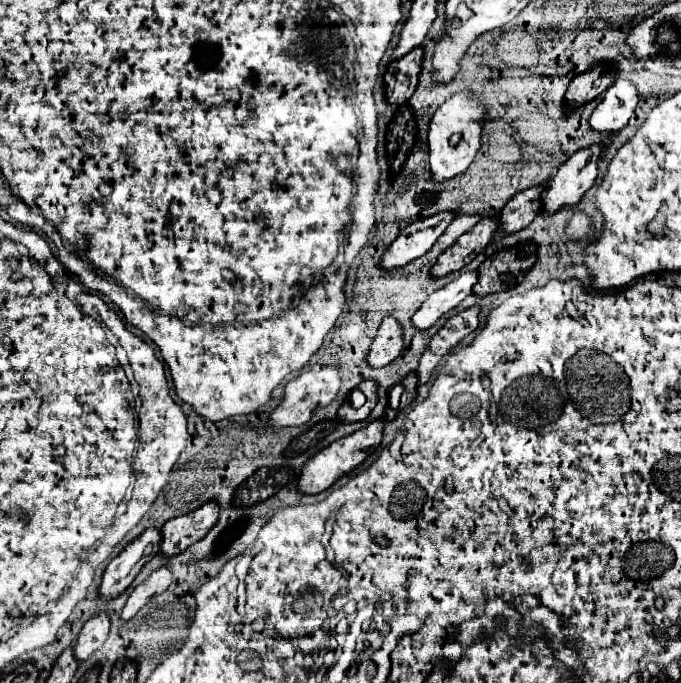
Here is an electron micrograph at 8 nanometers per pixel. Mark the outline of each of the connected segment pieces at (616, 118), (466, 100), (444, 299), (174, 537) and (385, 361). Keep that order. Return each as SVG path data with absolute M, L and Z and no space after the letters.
M618 78L604 94L602 102L594 108L590 116L590 128L594 132L618 132L634 116L638 104L636 88L630 80Z
M466 92L454 94L450 100L446 100L436 110L436 114L430 122L430 132L428 132L432 182L444 182L444 180L460 176L468 170L476 152L480 150L482 120L486 120L486 118L488 118L488 114L486 114L484 106L478 100L472 100Z
M462 272L456 280L432 292L428 300L420 306L420 310L412 316L412 326L416 330L432 328L438 322L438 318L442 318L442 314L454 310L468 294L472 294L474 284L476 284L476 272Z
M206 502L202 508L190 514L168 520L160 528L162 534L160 554L164 558L182 554L186 546L192 546L194 542L202 540L210 532L210 526L214 526L216 520L218 520L218 506L214 502Z
M386 316L372 340L372 346L366 354L370 368L388 366L402 350L402 326L392 316Z

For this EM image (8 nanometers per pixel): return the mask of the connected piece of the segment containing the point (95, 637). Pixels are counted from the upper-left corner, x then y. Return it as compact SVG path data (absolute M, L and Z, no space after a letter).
M98 614L94 618L90 618L84 628L78 634L78 640L74 644L74 656L76 660L88 660L108 638L108 630L110 630L110 620L108 614Z

